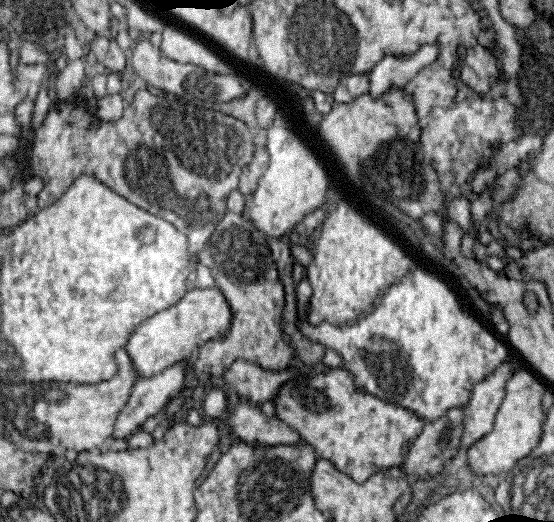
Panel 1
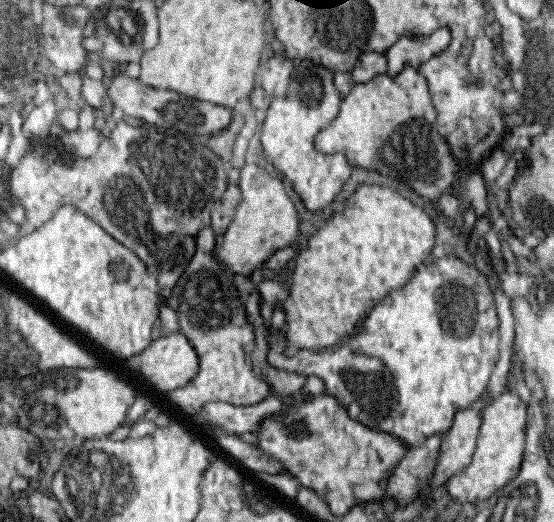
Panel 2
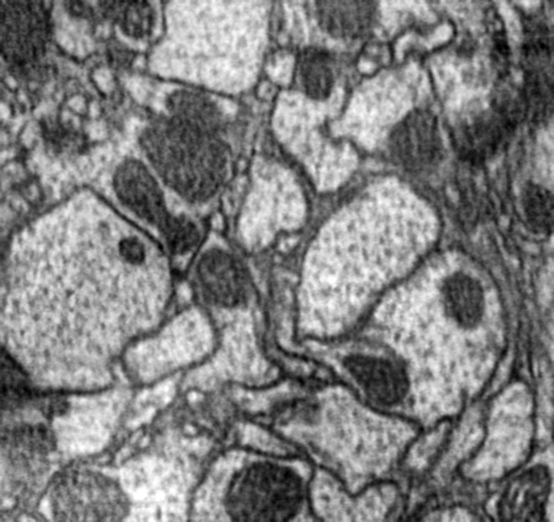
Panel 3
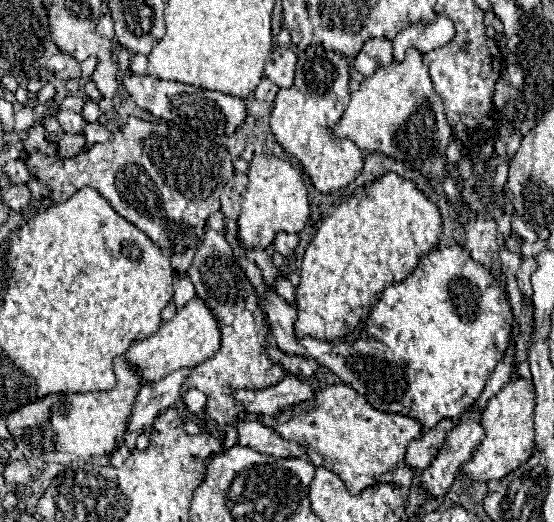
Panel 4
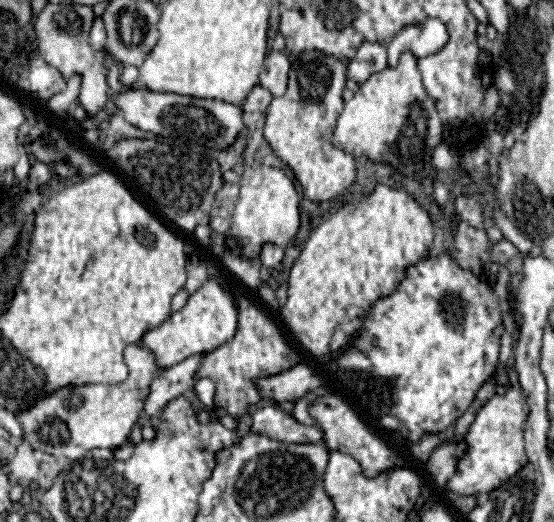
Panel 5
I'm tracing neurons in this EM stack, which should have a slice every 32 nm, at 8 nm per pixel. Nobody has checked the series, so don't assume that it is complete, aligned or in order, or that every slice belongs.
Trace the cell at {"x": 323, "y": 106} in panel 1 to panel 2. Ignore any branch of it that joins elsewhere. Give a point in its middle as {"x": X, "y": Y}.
{"x": 346, "y": 83}

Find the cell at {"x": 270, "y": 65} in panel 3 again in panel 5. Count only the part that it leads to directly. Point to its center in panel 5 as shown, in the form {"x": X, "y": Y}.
{"x": 273, "y": 74}

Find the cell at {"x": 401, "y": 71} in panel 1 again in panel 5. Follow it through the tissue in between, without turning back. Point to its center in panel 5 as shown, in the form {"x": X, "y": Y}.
{"x": 429, "y": 38}

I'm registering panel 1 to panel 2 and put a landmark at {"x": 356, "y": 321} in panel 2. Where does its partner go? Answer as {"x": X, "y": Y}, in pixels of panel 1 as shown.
{"x": 373, "y": 299}

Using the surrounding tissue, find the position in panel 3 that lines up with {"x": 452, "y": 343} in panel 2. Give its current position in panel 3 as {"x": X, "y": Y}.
{"x": 459, "y": 333}

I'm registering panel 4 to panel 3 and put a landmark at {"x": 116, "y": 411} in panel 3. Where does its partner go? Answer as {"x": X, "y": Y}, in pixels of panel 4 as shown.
{"x": 116, "y": 411}

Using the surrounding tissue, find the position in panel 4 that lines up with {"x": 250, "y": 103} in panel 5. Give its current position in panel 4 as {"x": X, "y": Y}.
{"x": 257, "y": 95}

